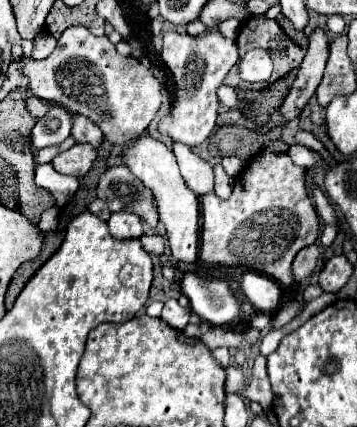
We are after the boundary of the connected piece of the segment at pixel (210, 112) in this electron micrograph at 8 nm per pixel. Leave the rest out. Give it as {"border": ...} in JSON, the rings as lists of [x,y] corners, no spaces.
{"border":[[[169,31],[163,37],[161,59],[169,67],[175,79],[175,95],[169,107],[169,113],[159,121],[159,131],[171,141],[179,141],[187,147],[201,145],[213,131],[219,115],[219,97],[217,89],[223,85],[229,69],[239,61],[235,41],[223,37],[219,31],[205,31],[197,37]]]}

